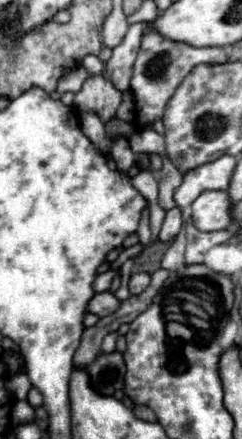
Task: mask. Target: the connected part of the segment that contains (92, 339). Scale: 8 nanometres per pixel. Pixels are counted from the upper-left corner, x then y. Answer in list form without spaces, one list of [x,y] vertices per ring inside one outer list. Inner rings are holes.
[[[158,269],[158,271],[152,275],[152,281],[150,281],[148,289],[146,289],[142,295],[138,295],[138,297],[132,297],[132,295],[130,295],[130,297],[122,303],[122,307],[120,307],[116,313],[112,313],[112,317],[102,317],[94,327],[84,329],[82,339],[80,339],[80,347],[78,347],[76,357],[74,357],[74,365],[76,365],[76,367],[86,367],[86,365],[90,365],[90,363],[100,355],[102,339],[104,339],[108,333],[116,331],[122,323],[132,323],[132,321],[136,319],[136,315],[132,315],[132,313],[142,313],[142,311],[150,305],[152,297],[154,297],[154,295],[158,293],[158,289],[164,285],[164,281],[168,279],[168,275],[170,275],[170,271]]]

